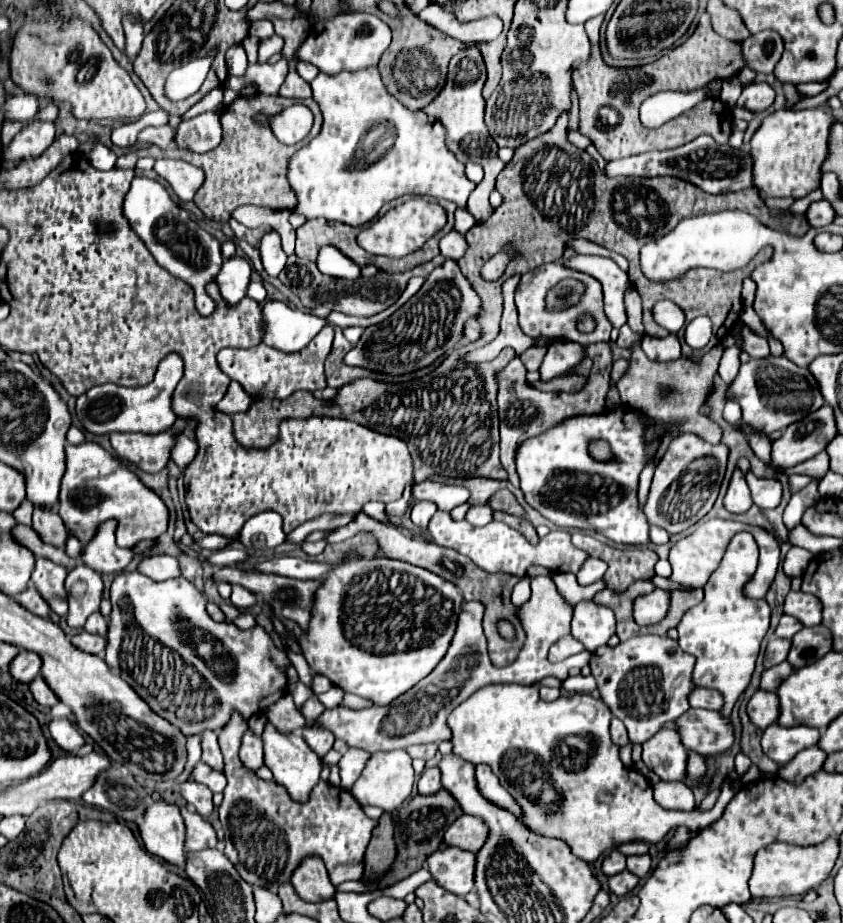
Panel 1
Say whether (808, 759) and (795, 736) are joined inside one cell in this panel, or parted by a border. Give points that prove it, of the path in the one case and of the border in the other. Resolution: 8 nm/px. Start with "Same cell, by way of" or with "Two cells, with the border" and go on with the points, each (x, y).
Two cells, with the border (779, 766), (785, 765), (786, 763), (788, 763), (788, 761), (791, 761), (799, 752), (802, 752), (804, 749), (809, 749), (810, 747), (817, 746)

